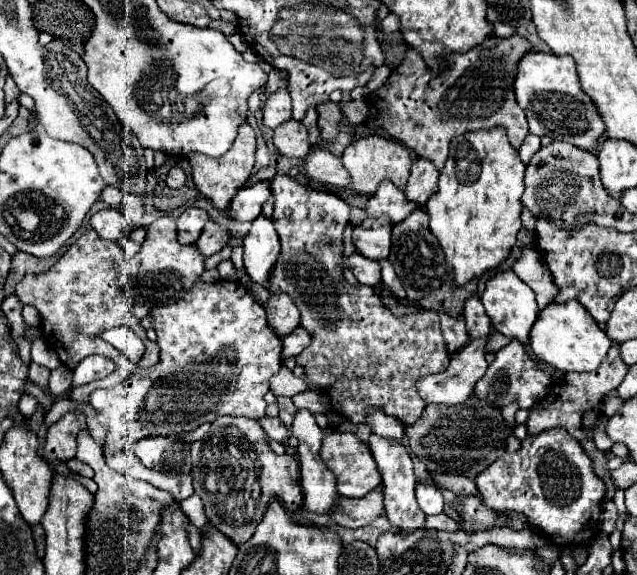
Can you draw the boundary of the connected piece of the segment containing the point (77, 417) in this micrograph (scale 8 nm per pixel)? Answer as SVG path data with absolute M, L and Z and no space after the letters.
M69 410L65 416L61 416L59 422L55 422L49 428L47 442L45 442L45 458L49 458L53 464L75 458L79 430L89 432L85 414L77 410Z

